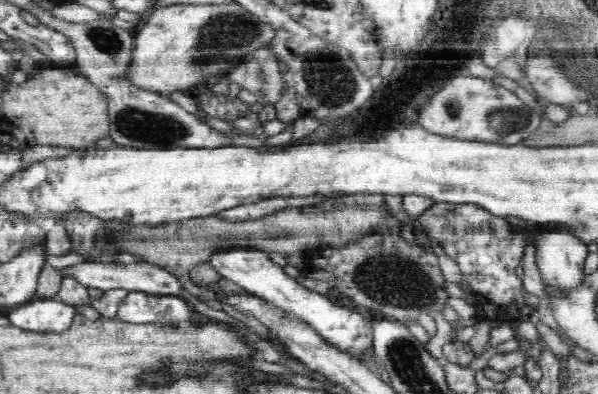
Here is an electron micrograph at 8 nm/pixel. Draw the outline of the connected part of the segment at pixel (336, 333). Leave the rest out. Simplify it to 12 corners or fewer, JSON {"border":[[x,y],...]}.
{"border":[[262,250],[208,262],[247,295],[305,322],[356,359],[371,348],[365,317],[299,286]]}

